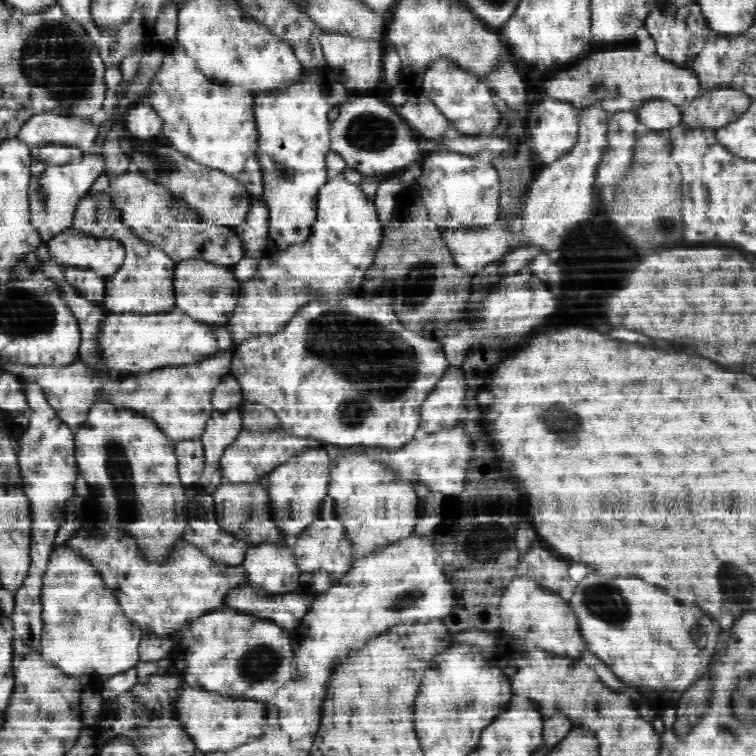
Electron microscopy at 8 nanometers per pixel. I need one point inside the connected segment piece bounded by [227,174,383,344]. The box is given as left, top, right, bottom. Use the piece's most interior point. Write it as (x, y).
(331, 261)

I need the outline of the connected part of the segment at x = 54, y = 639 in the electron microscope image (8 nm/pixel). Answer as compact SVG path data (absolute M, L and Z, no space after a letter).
M68 544L57 545L50 555L46 571L42 576L42 596L44 636L41 653L64 674L78 677L82 686L93 682L106 682L111 676L129 671L141 661L139 647L143 630L138 623L126 616L118 604L112 590L106 586L106 580L100 578L100 571L88 557L78 553Z

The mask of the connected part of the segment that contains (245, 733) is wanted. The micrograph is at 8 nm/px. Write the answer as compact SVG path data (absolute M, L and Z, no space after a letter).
M181 679L178 688L174 688L171 697L171 710L174 711L176 722L182 725L197 750L202 753L214 750L230 750L238 748L238 744L246 744L246 740L254 740L258 732L262 732L264 724L264 706L254 700L234 700L222 696L218 691L204 688L201 684L190 684Z

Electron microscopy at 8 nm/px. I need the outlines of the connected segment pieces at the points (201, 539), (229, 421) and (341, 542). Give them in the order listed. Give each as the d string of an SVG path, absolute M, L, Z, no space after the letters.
M187 518L184 540L224 564L243 564L250 544L224 531L215 520Z
M217 412L209 416L206 430L202 432L201 441L205 452L204 474L201 474L200 484L204 486L204 494L211 495L222 484L220 474L221 458L226 448L234 442L238 432L242 430L242 412Z
M330 495L324 496L316 519L305 530L291 539L295 561L300 570L300 584L308 586L310 590L324 592L330 584L336 584L342 576L350 570L350 544L343 531L342 524L335 516L335 503Z

